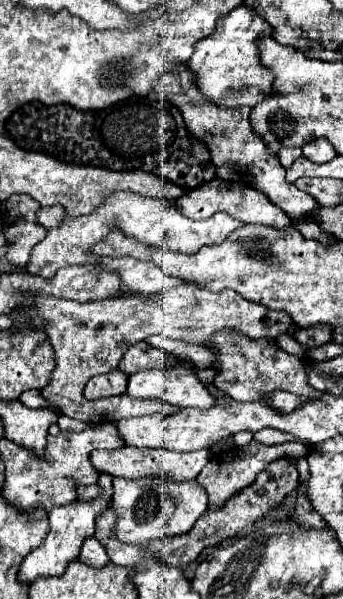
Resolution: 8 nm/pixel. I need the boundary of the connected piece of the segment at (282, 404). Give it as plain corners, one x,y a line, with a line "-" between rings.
274,392
272,394
272,400
270,400
270,406
276,410
276,412
282,412
282,414
288,414
292,410
296,410
304,400
300,400
298,396
292,396
288,392

